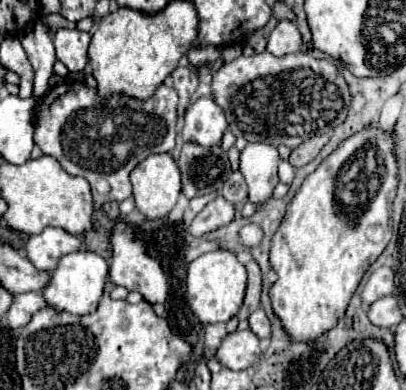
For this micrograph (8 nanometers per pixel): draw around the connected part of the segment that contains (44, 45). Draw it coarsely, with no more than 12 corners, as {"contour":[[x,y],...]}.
{"contour":[[37,21],[21,37],[35,71],[33,99],[49,89],[57,61],[47,27]]}

